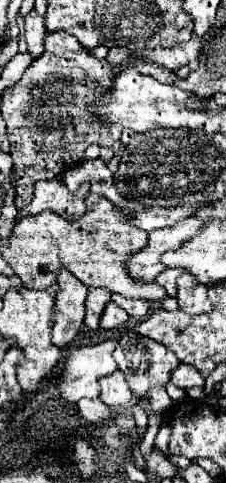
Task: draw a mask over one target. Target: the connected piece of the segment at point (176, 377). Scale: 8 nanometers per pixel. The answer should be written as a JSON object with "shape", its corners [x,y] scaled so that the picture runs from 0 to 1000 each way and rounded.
{"shape":[[[788,756],[752,776],[752,793],[805,805],[903,801],[903,781],[876,772],[876,764],[850,764],[850,756]]]}

